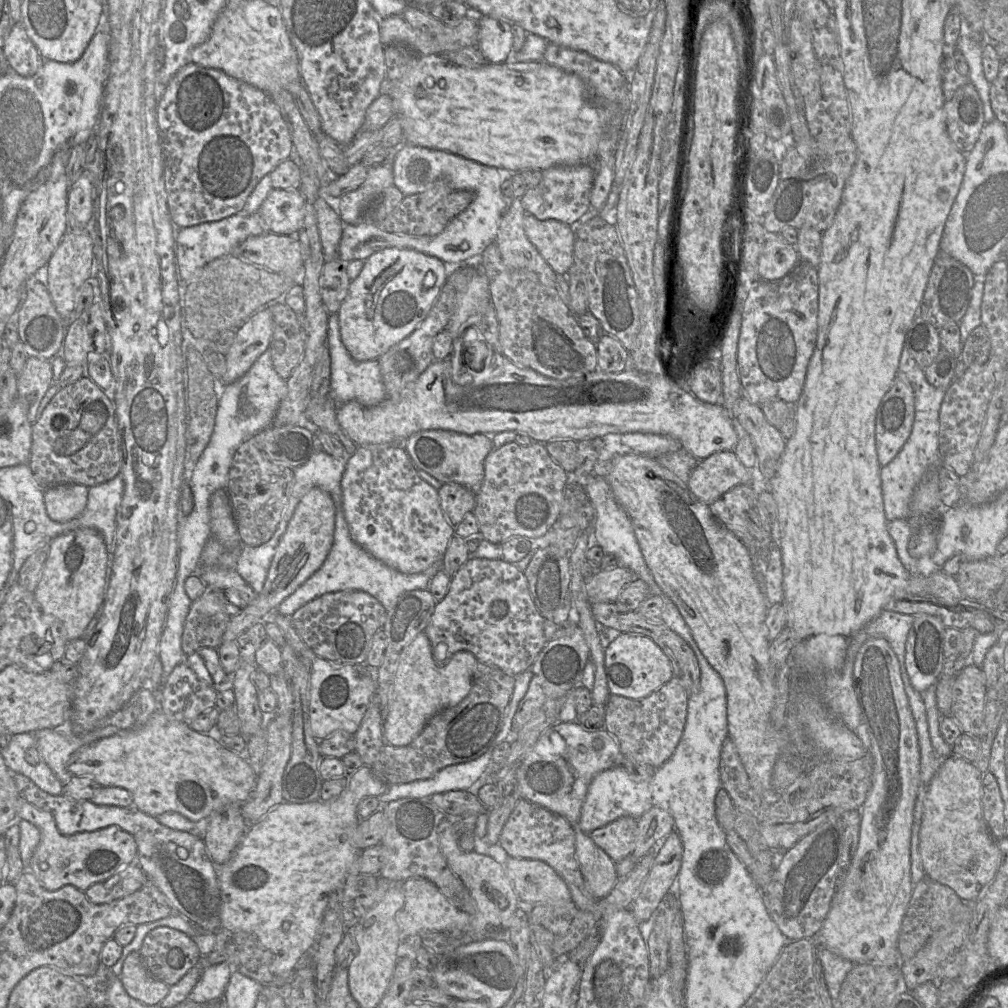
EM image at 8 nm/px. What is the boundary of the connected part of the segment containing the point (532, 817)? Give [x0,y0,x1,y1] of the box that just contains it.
[498,797,599,910]

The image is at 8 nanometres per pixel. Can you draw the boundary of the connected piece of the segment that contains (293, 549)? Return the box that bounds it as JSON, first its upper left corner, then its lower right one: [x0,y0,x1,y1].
[222,487,336,642]

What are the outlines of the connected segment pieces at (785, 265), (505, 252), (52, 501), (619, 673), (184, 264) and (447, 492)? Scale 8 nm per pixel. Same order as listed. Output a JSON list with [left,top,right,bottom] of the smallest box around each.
[[757,233,799,282],[495,198,557,287],[44,484,89,522],[605,634,674,699],[175,212,269,283],[438,483,476,526]]

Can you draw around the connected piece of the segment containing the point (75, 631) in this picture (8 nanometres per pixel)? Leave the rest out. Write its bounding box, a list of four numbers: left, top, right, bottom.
[34,528,108,641]

